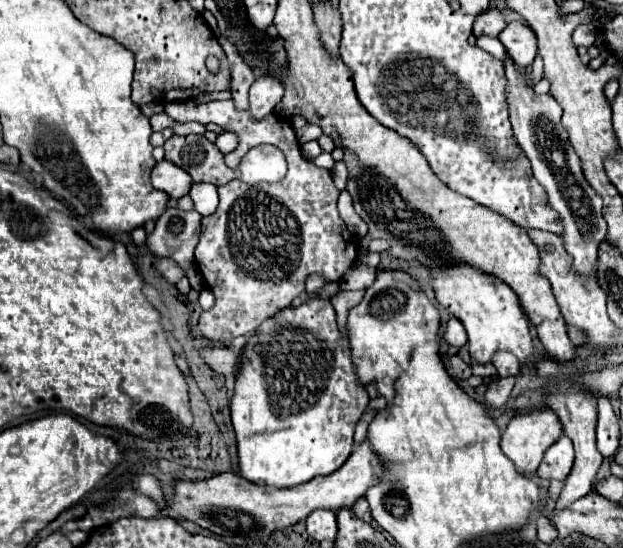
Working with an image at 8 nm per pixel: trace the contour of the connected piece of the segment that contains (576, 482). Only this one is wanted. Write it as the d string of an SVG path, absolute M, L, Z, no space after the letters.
M558 389L558 393L550 393L550 397L546 397L546 405L552 411L556 411L556 415L560 417L560 421L564 425L564 435L572 439L574 451L576 451L576 461L574 461L570 475L564 481L564 489L558 499L558 509L568 507L576 499L580 499L592 491L596 473L604 459L600 455L600 451L596 449L596 399L598 397L586 397L586 393L574 393L574 389Z

